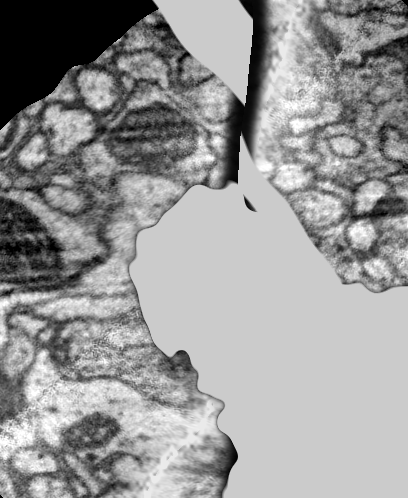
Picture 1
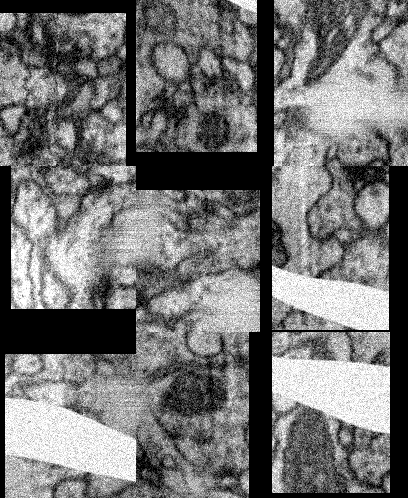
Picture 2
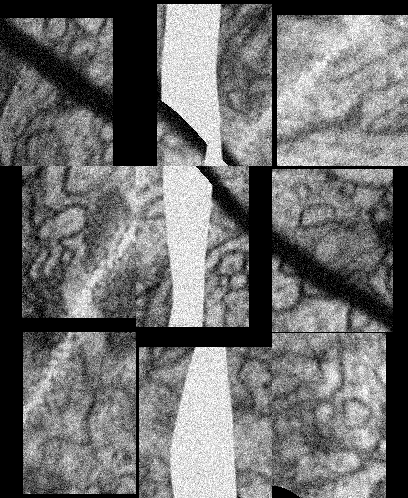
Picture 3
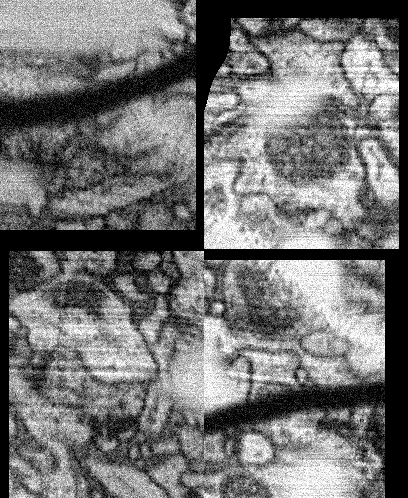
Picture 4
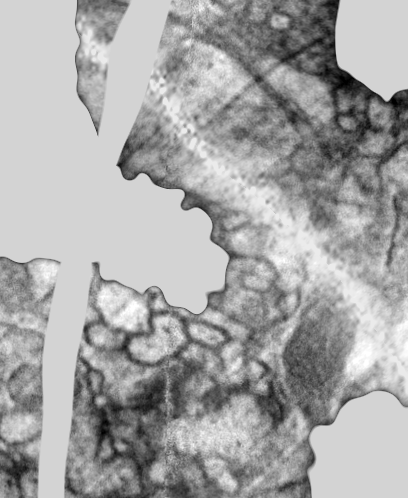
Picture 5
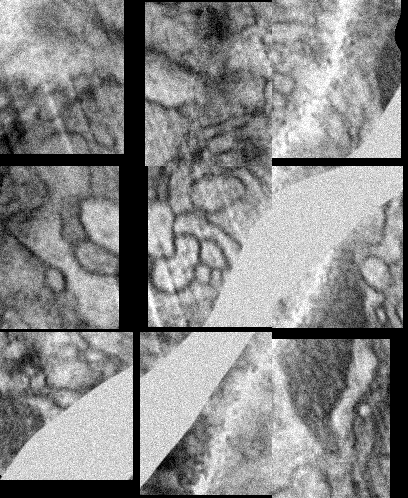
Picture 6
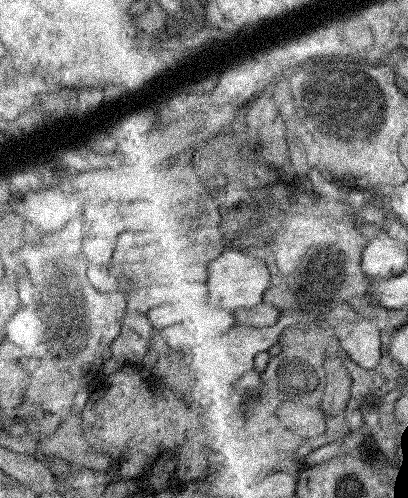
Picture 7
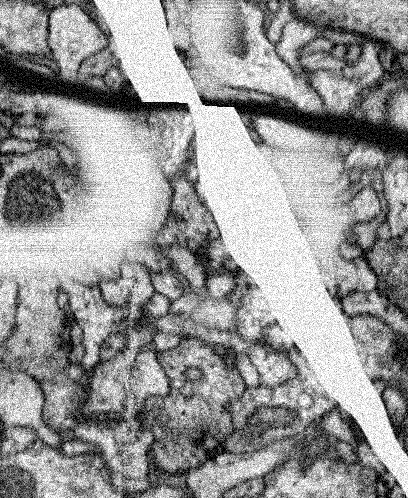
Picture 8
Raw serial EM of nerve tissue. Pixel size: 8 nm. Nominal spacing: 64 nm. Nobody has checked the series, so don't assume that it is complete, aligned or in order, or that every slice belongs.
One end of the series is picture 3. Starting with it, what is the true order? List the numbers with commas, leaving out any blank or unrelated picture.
3, 6, 2, 5, 7, 4, 8, 1

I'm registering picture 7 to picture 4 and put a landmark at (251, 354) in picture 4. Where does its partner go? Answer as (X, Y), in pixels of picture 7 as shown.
(325, 340)

